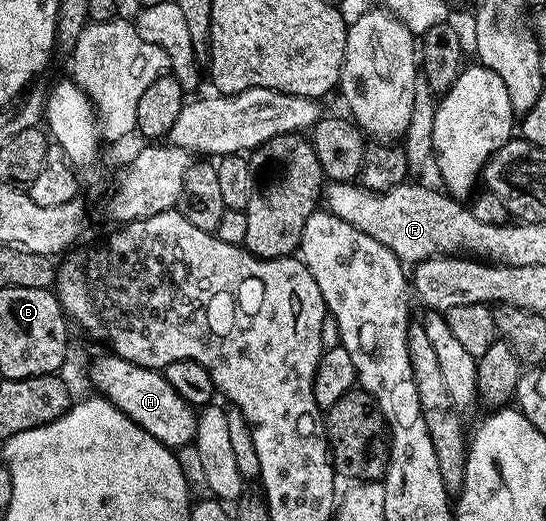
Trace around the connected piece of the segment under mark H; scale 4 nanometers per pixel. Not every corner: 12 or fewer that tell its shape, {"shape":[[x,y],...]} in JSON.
{"shape":[[112,353],[89,371],[111,401],[170,449],[197,438],[195,407],[160,370]]}

